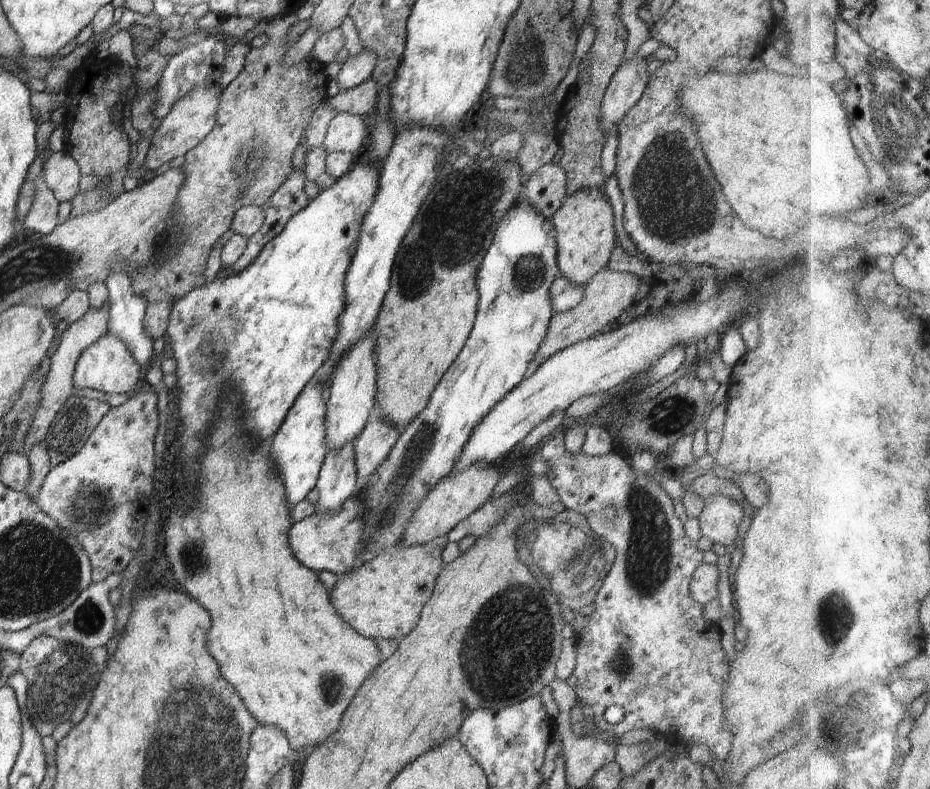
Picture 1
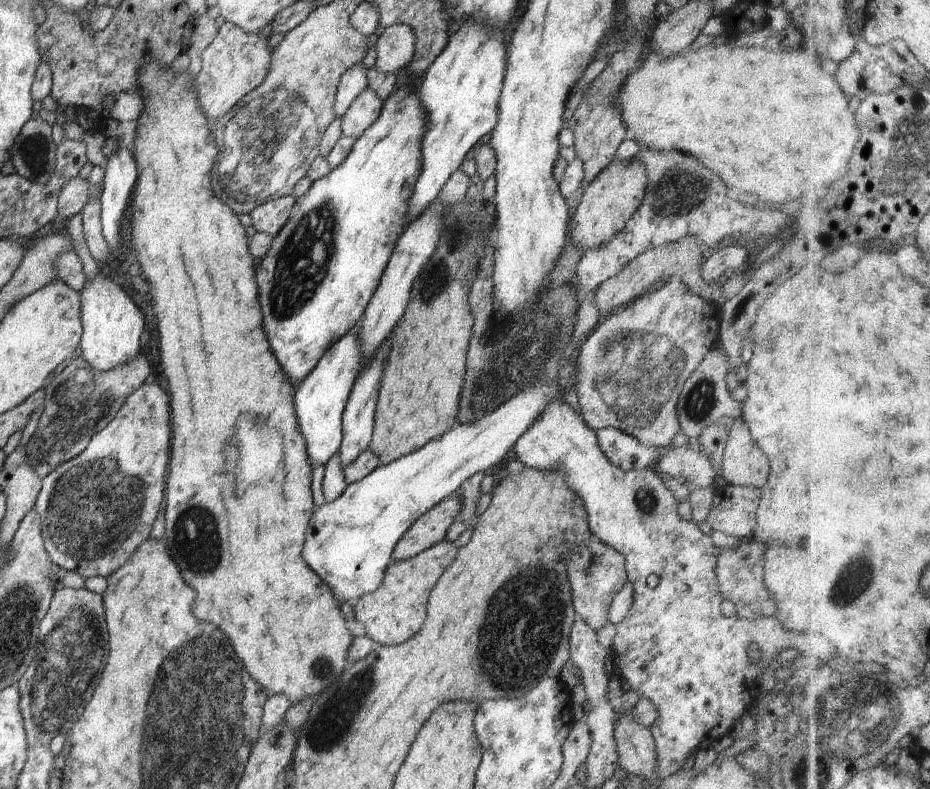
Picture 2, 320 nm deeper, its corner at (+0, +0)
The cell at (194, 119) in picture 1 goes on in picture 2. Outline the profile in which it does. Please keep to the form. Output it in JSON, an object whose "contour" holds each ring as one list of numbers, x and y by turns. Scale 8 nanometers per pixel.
{"contour":[[226,21,218,30,212,44,200,54,201,70,194,80,194,88,200,110,211,123,226,116,248,92,262,84,272,60,272,49,267,44,268,37,260,33,248,34]]}

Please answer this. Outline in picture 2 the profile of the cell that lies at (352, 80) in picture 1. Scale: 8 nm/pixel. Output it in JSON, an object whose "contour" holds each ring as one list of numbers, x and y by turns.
{"contour":[[406,24,385,28,374,45,377,56,374,68,386,74,406,67,414,56,414,40,414,32]]}

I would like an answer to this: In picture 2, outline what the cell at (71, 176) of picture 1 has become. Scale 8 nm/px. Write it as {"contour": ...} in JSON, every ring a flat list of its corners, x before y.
{"contour":[[80,176,70,178,58,194,57,208,60,218,70,219,78,213,82,213,89,196,89,183]]}

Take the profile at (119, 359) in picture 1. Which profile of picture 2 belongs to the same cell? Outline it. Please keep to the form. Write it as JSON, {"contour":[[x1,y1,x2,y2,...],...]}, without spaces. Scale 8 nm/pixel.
{"contour":[[100,273,85,282,79,292,81,297,80,320,83,334,80,338,80,350,83,360,96,372,108,372,112,368,124,366,134,360,143,346,140,336,146,329,146,318,133,302,128,292,117,286,111,278]]}

